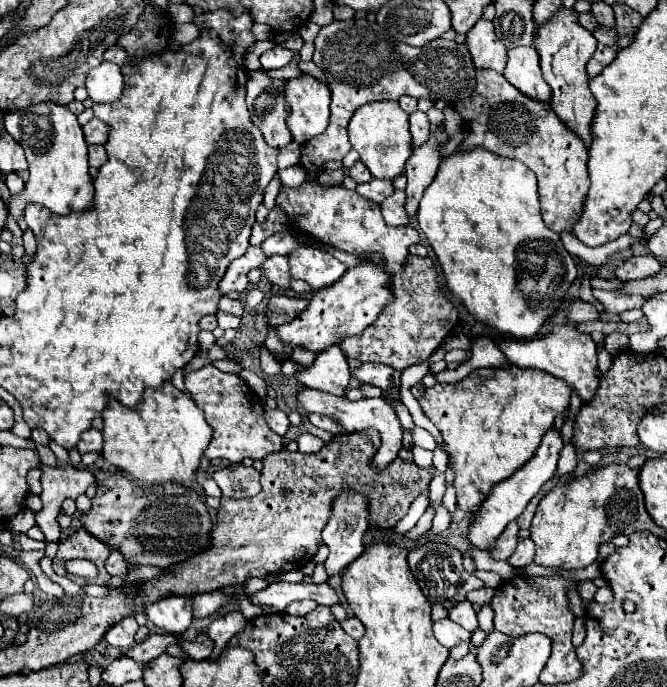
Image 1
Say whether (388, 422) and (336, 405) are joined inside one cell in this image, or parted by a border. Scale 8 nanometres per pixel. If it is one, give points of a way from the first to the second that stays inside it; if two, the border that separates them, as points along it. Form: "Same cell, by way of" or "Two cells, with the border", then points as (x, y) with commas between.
Same cell, by way of (362, 414)

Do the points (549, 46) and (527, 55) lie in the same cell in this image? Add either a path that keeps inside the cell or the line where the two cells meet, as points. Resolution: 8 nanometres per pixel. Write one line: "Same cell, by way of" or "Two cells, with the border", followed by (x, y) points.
Two cells, with the border (533, 45), (538, 52), (538, 57), (540, 57), (543, 78), (552, 90), (552, 105), (550, 105)

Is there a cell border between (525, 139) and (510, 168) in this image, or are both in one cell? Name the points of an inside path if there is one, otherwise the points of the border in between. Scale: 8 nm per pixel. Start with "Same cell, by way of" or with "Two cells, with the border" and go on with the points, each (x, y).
Two cells, with the border (459, 151), (482, 146), (495, 154), (516, 158), (523, 162), (537, 177), (541, 214)

